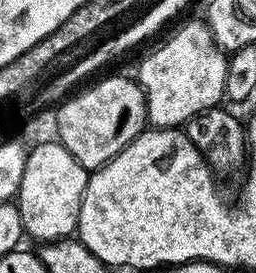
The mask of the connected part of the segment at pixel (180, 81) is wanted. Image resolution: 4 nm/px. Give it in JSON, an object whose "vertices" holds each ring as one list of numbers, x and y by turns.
{"vertices":[[205,21,184,23,138,66,136,81,146,93,149,125,154,128,182,128,192,116,215,109,226,96,227,61,227,55,216,44]]}

